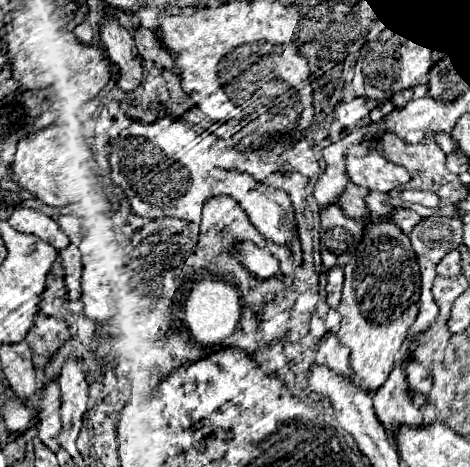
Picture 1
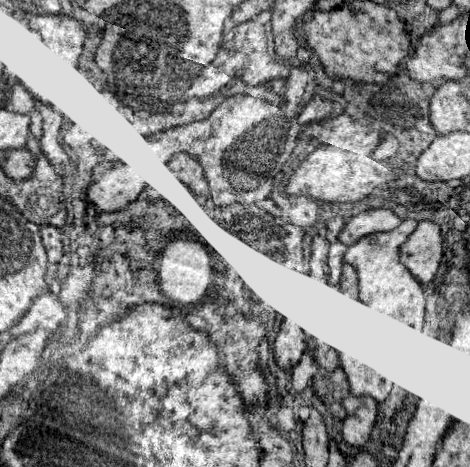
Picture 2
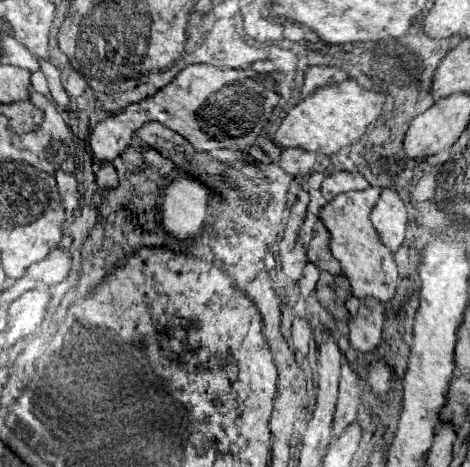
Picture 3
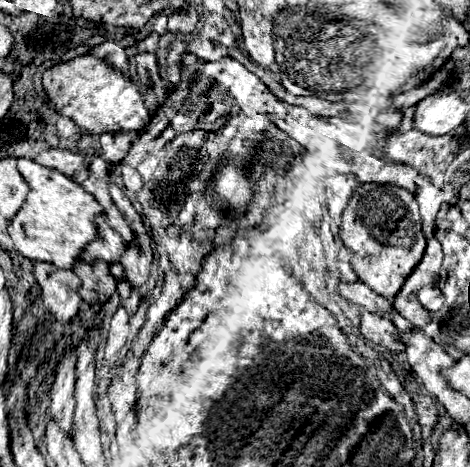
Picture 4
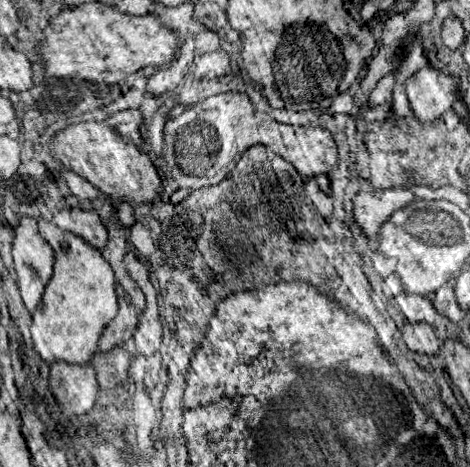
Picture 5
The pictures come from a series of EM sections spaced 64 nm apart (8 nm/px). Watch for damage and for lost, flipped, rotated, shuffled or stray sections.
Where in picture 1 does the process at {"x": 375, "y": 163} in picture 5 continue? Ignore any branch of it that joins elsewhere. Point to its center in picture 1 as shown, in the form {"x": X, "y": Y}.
{"x": 352, "y": 205}

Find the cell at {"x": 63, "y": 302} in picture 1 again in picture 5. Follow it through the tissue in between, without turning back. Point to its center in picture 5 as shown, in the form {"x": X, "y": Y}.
{"x": 123, "y": 327}

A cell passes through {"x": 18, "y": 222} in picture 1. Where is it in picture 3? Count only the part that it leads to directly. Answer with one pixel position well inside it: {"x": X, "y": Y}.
{"x": 339, "y": 182}

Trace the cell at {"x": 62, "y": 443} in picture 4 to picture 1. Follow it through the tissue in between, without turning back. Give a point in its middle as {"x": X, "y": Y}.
{"x": 46, "y": 464}

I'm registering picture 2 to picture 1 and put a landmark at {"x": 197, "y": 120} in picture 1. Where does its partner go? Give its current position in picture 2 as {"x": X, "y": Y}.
{"x": 228, "y": 93}

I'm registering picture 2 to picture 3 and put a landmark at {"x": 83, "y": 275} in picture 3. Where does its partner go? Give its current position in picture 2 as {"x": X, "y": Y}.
{"x": 71, "y": 327}

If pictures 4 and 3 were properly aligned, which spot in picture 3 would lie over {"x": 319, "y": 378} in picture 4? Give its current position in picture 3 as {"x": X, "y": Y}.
{"x": 87, "y": 384}

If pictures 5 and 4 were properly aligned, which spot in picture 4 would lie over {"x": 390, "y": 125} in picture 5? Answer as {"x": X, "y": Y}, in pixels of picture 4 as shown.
{"x": 392, "y": 135}

